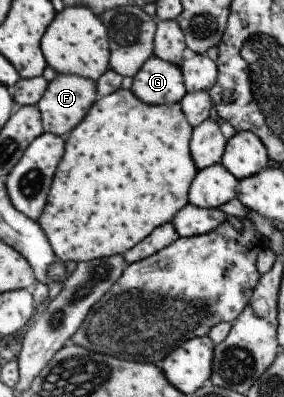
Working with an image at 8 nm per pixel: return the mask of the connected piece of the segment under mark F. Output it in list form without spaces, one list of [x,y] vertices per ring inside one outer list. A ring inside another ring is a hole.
[[[57,74],[52,81],[47,83],[40,99],[35,104],[40,114],[42,129],[45,133],[53,133],[64,138],[74,126],[79,124],[96,99],[96,86],[91,79],[70,74]]]

